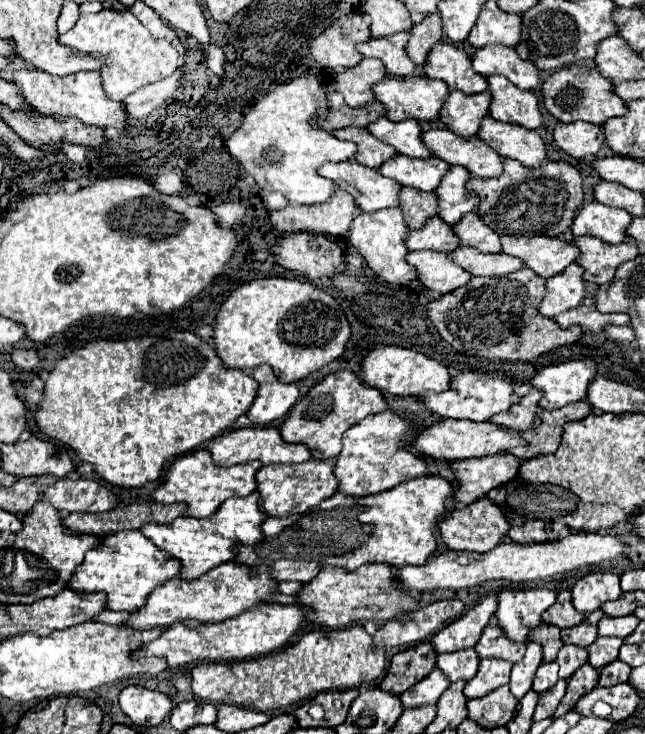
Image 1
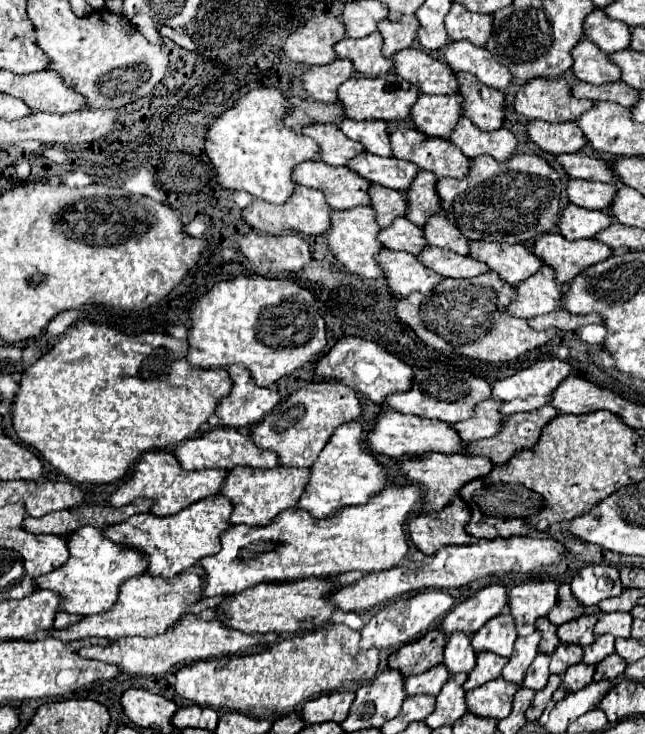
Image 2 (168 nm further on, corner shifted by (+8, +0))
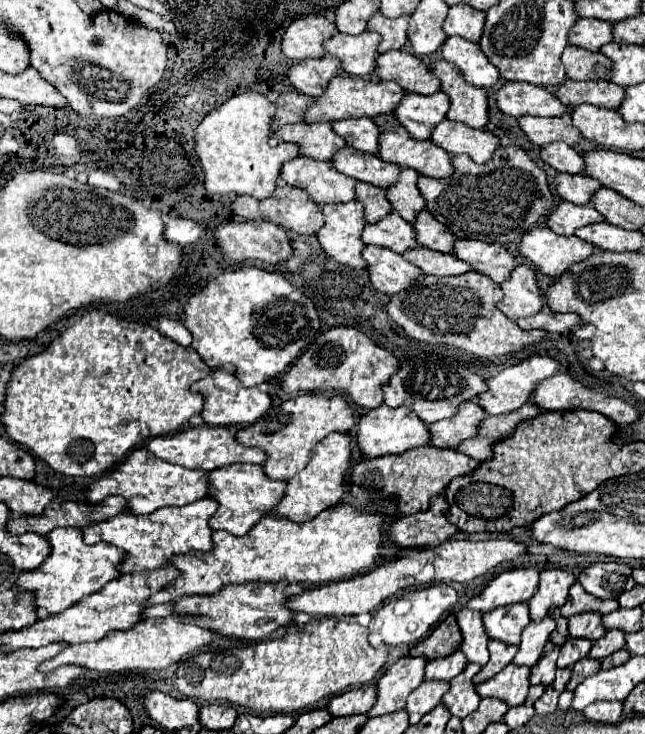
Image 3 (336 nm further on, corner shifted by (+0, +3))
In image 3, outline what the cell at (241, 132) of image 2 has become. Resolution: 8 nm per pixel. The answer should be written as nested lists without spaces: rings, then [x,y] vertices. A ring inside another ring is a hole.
[[[241,93],[211,111],[195,131],[195,153],[203,163],[205,189],[211,195],[253,195],[257,199],[267,199],[273,195],[281,179],[281,165],[299,157],[299,149],[293,143],[269,145],[273,137],[271,123],[275,113],[275,103],[271,103],[261,93]]]

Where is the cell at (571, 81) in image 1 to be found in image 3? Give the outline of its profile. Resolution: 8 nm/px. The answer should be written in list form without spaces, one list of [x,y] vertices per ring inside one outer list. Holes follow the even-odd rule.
[[[507,83],[501,87],[497,91],[497,107],[513,117],[561,117],[573,111],[573,107],[561,105],[555,93],[529,83]]]

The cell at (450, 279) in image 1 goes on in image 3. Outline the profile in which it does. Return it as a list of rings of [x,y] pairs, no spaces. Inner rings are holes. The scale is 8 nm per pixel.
[[[367,245],[363,257],[369,263],[369,277],[373,287],[387,295],[405,291],[409,289],[409,285],[413,285],[413,281],[423,277],[417,265],[411,265],[403,255],[393,253],[385,247]]]

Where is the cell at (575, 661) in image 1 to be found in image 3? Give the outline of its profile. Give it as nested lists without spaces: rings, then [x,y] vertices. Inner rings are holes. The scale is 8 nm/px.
[[[569,637],[565,641],[565,645],[559,651],[559,659],[557,659],[557,667],[573,667],[579,659],[587,657],[591,649],[591,641],[589,639],[573,639]]]

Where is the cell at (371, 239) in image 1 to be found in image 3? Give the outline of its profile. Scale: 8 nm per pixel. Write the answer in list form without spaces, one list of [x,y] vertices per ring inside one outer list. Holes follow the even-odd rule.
[[[361,201],[321,205],[321,211],[325,225],[319,229],[317,239],[325,253],[341,265],[365,269],[365,259],[361,255],[365,243],[361,241],[361,231],[367,221],[363,217]]]

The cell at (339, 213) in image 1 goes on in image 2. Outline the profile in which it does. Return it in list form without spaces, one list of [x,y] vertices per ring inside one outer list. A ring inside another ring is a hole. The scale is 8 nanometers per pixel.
[[[297,186],[293,196],[285,204],[273,206],[273,204],[265,204],[261,200],[255,200],[247,208],[241,210],[243,220],[251,228],[267,232],[267,234],[283,234],[287,230],[295,230],[301,234],[323,234],[329,230],[329,212],[331,212],[331,208],[325,206],[325,196],[321,196],[321,192],[315,192],[305,186]]]

